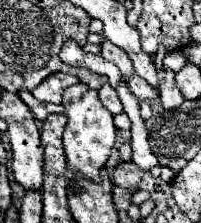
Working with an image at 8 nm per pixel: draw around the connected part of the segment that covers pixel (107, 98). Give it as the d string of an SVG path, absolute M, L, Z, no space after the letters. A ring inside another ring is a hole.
M103 85L99 89L99 97L103 101L103 105L115 115L115 113L123 113L123 107L121 107L121 101L119 101L119 95L115 93L115 89L111 85Z

